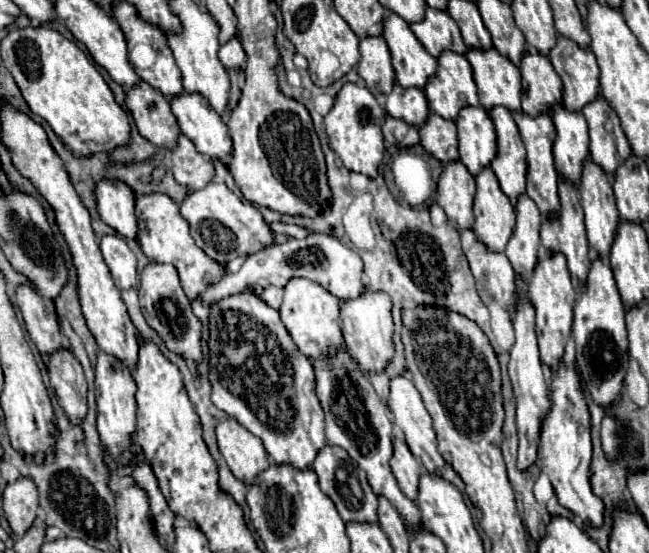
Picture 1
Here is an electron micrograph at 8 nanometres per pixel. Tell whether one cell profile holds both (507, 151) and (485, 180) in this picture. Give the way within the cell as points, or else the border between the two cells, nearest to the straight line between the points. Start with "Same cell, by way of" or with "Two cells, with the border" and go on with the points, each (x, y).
Two cells, with the border (490, 166), (498, 178), (502, 191), (506, 193), (508, 199), (514, 205)

